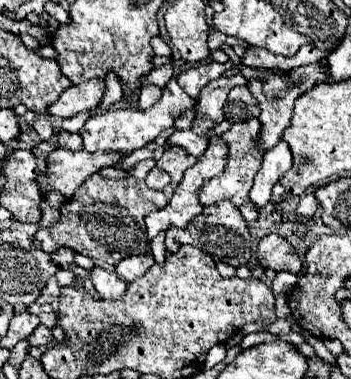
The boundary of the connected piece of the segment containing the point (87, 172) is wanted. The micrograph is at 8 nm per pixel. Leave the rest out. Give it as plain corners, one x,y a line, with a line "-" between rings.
58,148
48,156
46,176
38,176
38,186
44,190
58,190
66,200
72,198
76,188
102,168
118,166
124,160
122,152
72,152

